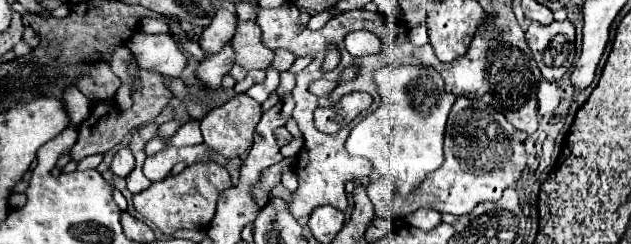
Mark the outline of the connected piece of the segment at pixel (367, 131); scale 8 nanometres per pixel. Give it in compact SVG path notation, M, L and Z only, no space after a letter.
M383 66L373 72L373 82L381 94L381 106L353 126L345 150L371 160L379 178L393 184L395 192L409 196L421 186L427 174L443 164L445 122L455 96L445 92L443 78L433 68Z

